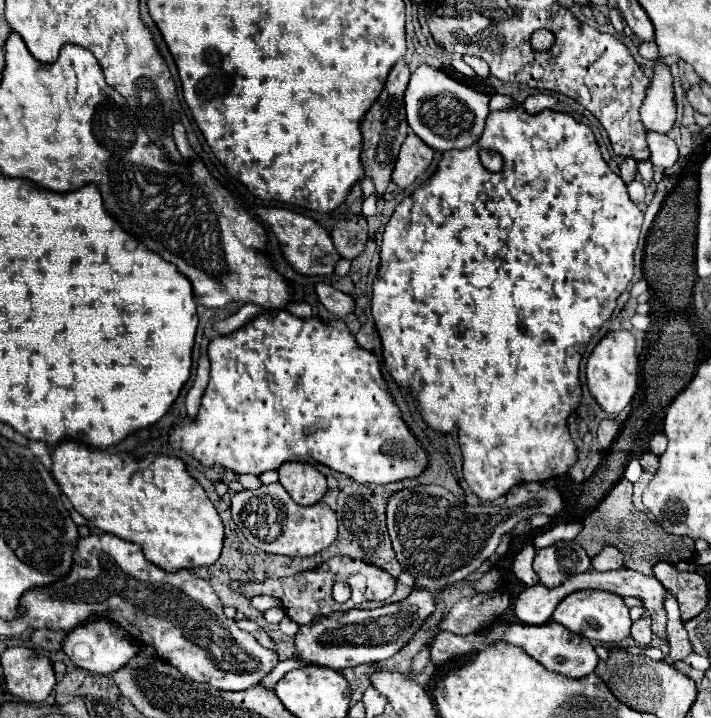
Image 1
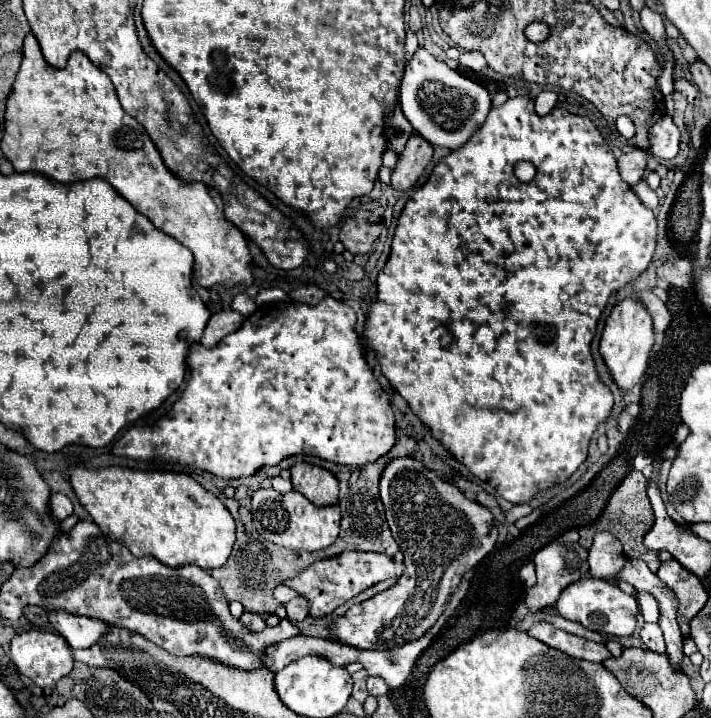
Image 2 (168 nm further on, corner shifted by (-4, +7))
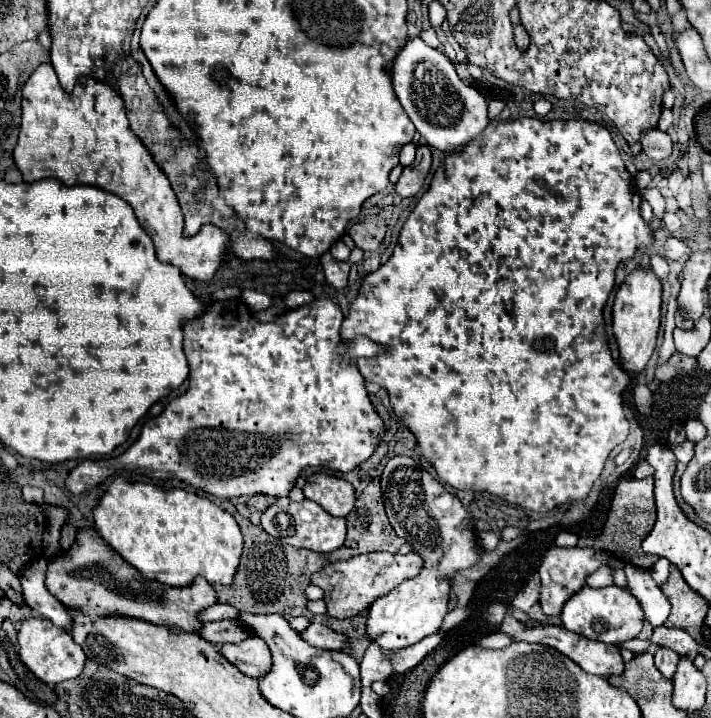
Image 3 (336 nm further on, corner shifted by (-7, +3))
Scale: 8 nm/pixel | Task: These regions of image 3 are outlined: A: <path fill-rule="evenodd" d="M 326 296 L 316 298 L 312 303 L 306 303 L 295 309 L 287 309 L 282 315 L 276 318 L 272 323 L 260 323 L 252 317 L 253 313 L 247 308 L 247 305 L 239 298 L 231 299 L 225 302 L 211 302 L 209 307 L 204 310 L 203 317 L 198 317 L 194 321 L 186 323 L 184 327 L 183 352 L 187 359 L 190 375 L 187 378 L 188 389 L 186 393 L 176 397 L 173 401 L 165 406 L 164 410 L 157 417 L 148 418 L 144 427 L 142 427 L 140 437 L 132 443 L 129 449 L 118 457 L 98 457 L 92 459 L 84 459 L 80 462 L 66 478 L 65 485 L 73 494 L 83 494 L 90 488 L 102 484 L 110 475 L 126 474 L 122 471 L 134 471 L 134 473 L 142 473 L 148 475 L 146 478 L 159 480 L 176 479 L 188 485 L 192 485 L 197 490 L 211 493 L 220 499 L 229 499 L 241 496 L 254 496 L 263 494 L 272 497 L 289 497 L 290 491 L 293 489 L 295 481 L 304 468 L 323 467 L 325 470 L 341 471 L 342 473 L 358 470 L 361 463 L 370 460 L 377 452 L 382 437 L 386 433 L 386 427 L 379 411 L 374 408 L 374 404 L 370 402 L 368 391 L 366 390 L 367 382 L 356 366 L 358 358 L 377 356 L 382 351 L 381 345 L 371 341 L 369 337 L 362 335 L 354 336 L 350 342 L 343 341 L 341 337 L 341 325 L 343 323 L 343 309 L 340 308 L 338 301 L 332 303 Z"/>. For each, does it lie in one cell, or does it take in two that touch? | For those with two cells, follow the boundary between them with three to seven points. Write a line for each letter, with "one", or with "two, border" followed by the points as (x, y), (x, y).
A: one

